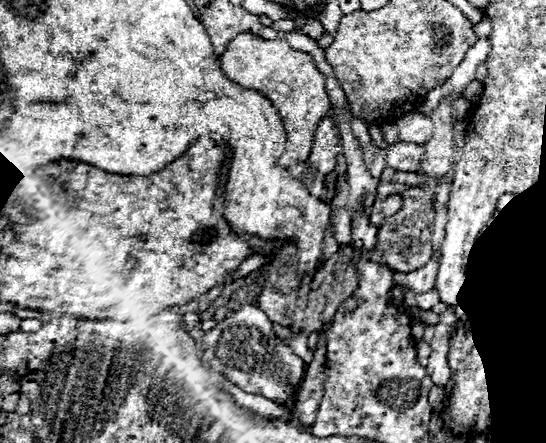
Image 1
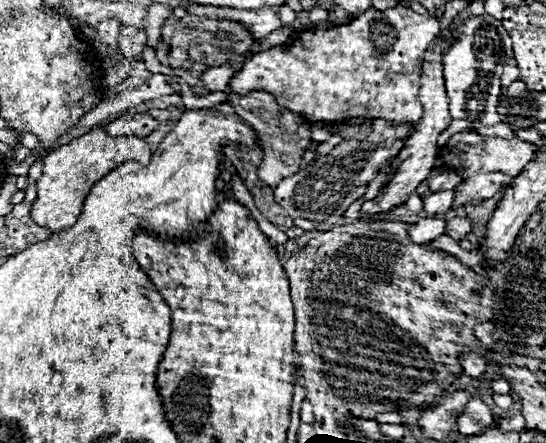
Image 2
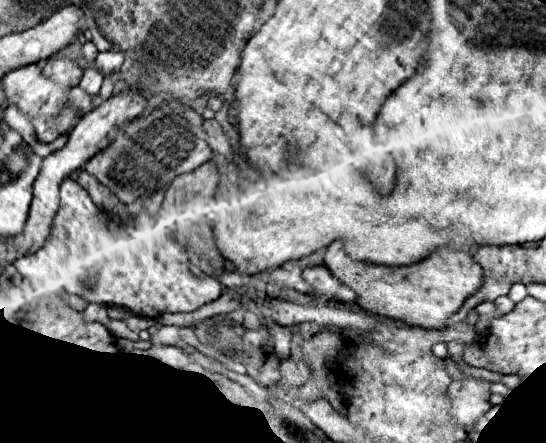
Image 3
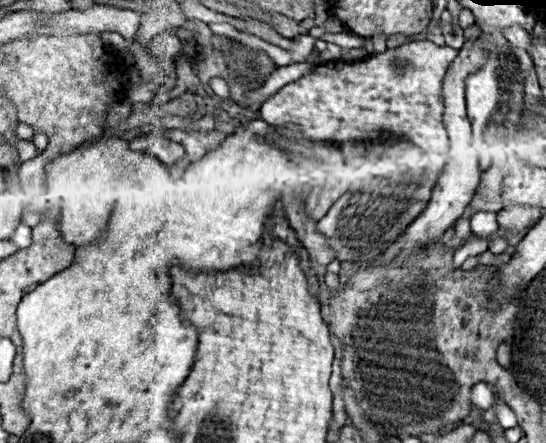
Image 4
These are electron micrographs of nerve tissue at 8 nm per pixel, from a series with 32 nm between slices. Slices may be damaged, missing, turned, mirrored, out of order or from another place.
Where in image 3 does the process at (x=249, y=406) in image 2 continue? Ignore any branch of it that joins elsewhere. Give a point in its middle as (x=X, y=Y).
(x=353, y=27)

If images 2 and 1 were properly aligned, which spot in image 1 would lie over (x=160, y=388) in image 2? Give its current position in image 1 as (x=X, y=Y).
(x=53, y=159)

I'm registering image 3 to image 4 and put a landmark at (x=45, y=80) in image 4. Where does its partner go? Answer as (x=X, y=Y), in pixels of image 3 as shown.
(x=412, y=401)

